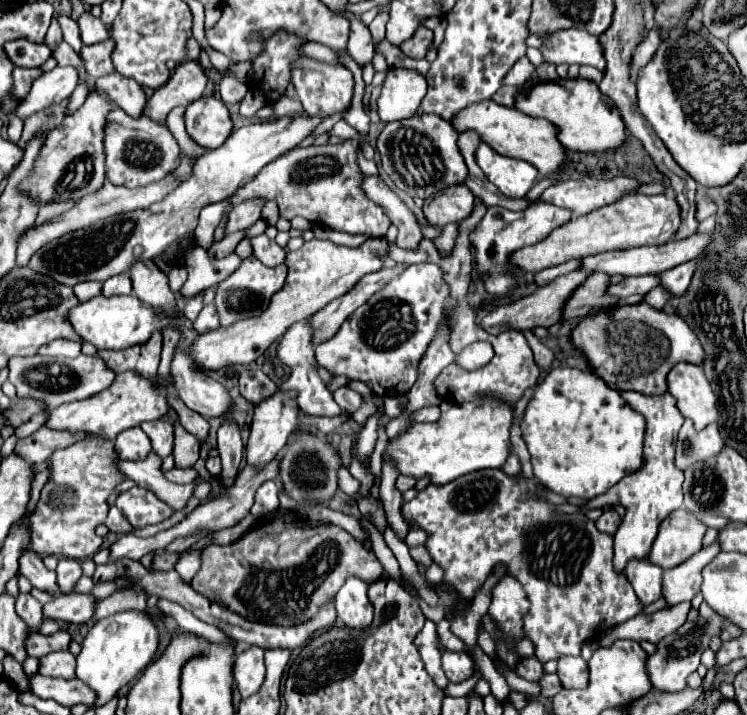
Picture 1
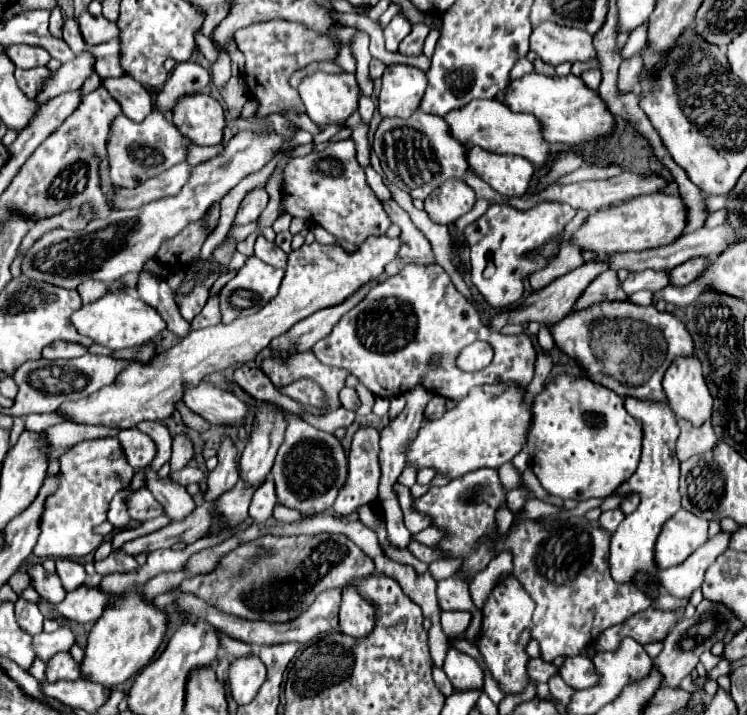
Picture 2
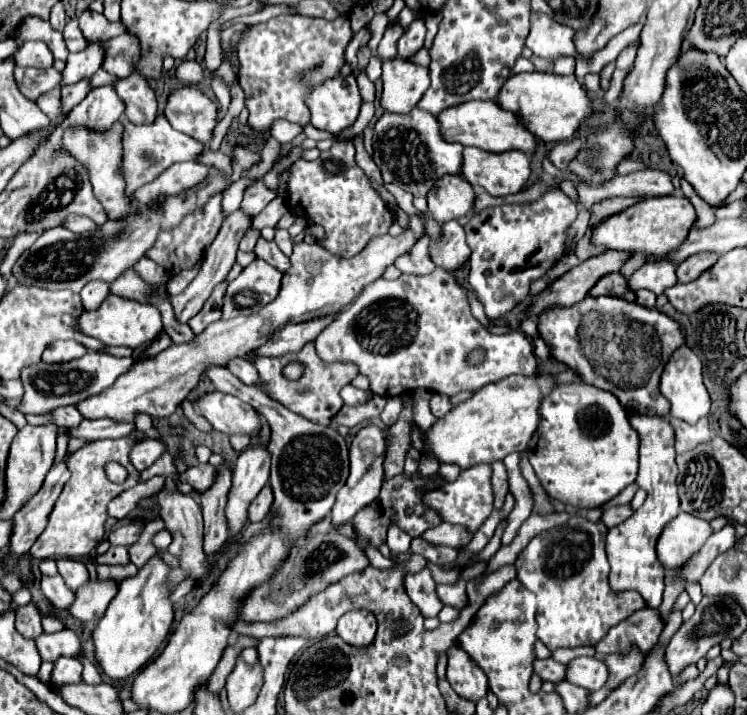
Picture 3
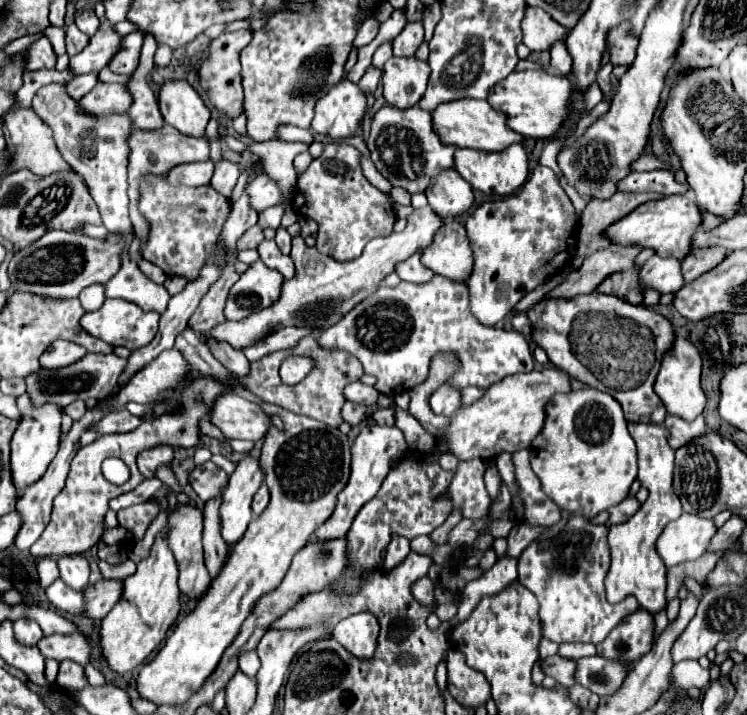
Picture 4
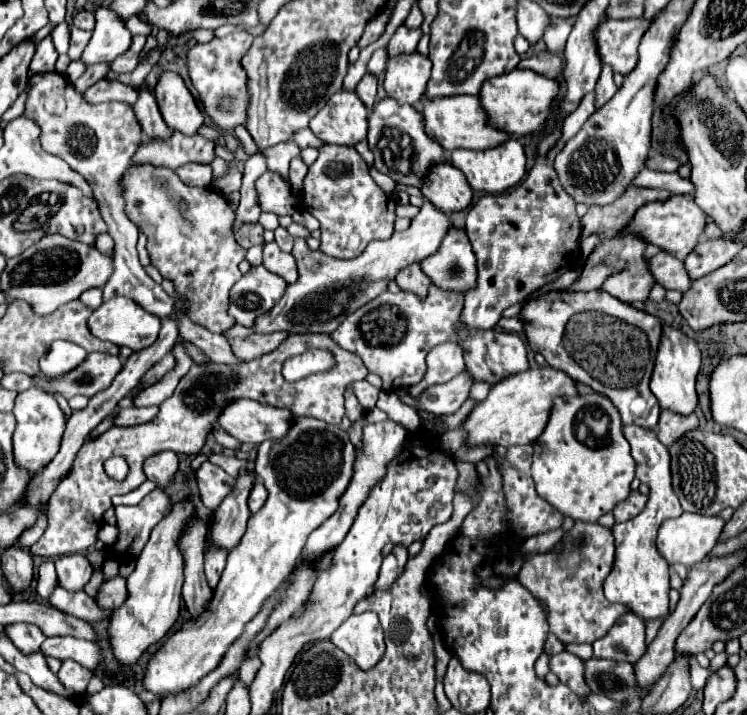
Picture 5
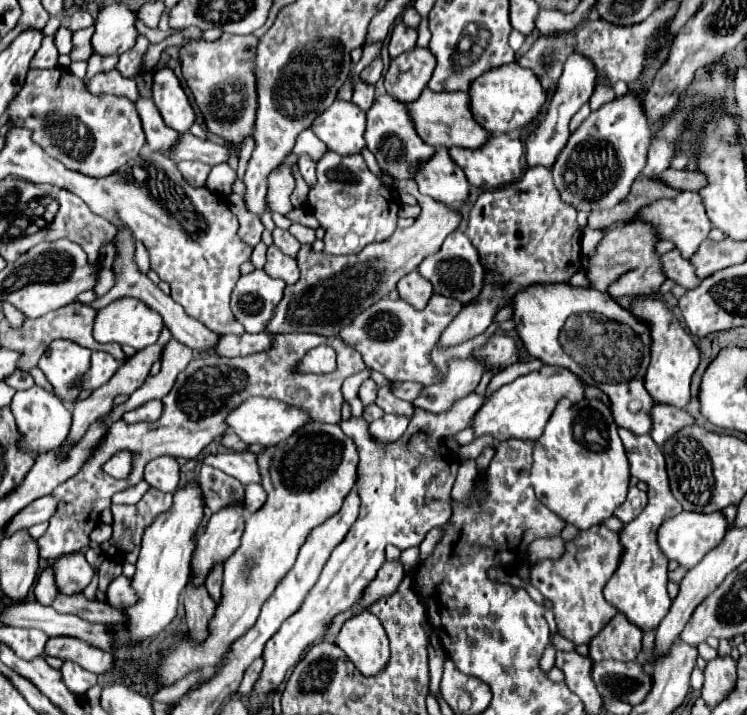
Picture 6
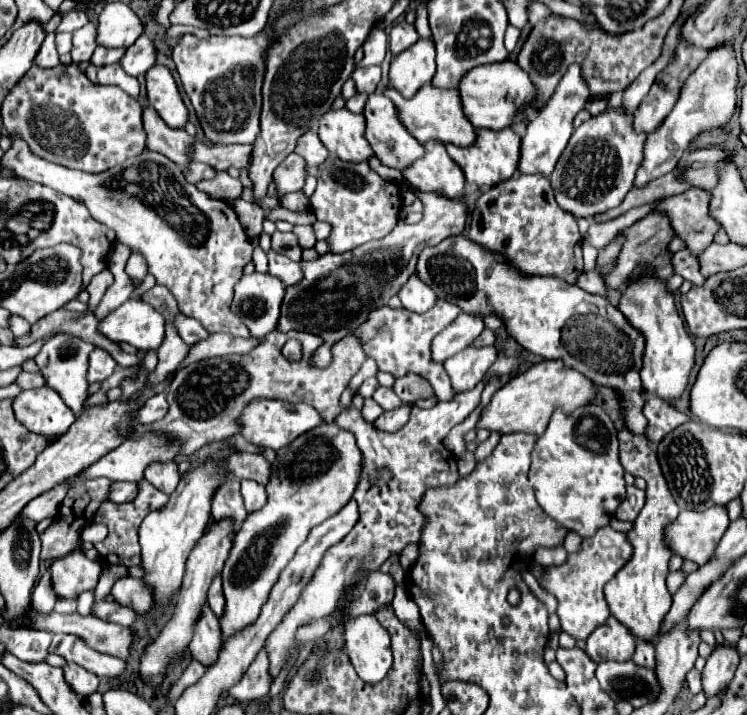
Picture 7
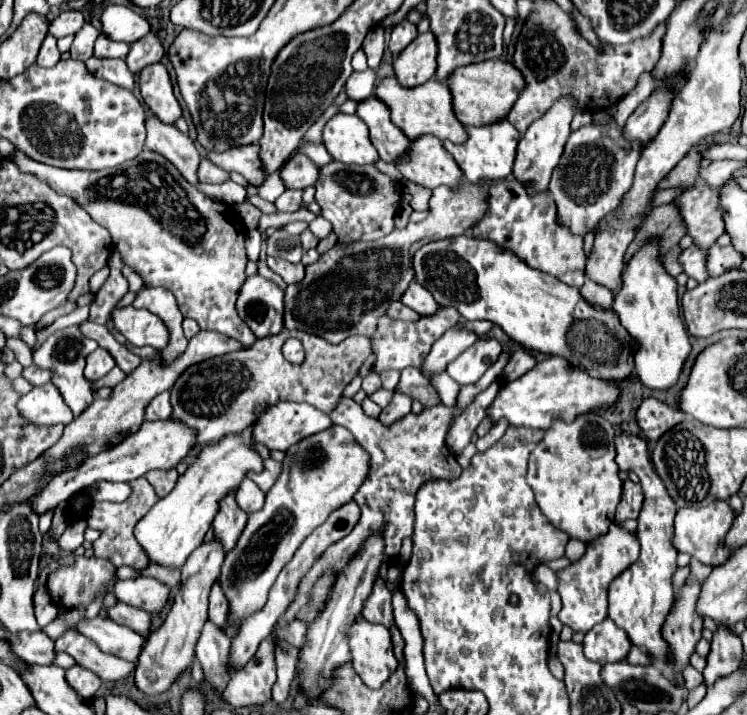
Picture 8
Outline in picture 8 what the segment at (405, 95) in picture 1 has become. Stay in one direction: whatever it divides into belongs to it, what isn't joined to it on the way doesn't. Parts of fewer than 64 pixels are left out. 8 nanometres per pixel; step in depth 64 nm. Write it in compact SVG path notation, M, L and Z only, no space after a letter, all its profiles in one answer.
M432 32L418 34L394 60L394 76L402 88L414 88L434 78L436 74L436 38Z

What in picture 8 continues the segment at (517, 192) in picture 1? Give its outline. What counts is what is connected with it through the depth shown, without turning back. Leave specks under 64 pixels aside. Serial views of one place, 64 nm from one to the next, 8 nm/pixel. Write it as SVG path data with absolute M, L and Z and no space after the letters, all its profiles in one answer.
M502 120L498 124L480 126L480 128L472 126L466 130L468 130L468 140L464 144L452 144L448 140L444 142L444 148L452 154L452 158L464 172L464 178L472 184L478 184L478 182L494 184L498 180L508 178L512 174L512 164L516 158L516 144L520 140L520 132L508 120Z

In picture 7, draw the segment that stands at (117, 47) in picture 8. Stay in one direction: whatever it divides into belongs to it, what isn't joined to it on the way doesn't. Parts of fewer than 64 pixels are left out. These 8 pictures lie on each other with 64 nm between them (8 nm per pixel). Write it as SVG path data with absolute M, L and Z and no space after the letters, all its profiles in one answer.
M98 46L96 50L94 50L94 54L92 54L92 64L96 64L96 66L108 66L108 64L114 64L114 62L118 62L120 58L122 58L122 54L124 54L124 48L114 48L114 50L106 50L106 48L102 48L102 46Z

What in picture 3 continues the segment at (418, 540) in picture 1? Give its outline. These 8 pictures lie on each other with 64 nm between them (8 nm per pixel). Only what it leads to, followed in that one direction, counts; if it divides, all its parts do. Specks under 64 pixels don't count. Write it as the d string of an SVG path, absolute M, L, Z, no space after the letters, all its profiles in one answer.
M438 524L436 528L430 528L428 532L422 534L422 538L430 544L444 544L452 548L464 548L472 540L472 534L468 534L462 526L452 526L452 524Z

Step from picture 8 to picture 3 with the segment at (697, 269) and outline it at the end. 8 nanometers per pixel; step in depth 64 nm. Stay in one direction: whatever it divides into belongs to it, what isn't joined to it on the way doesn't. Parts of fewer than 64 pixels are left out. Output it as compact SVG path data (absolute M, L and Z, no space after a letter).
M660 260L660 262L650 262L650 264L642 264L630 278L628 278L628 288L632 292L646 288L652 290L654 294L662 294L666 288L676 284L676 264L668 262L668 260Z

